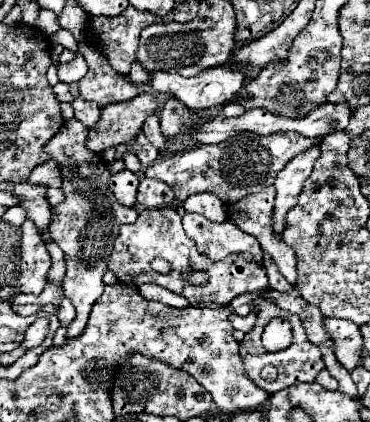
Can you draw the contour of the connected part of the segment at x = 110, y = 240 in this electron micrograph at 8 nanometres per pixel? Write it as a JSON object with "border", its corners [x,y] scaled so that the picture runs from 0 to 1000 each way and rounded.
{"border":[[[195,280],[173,289],[173,299],[124,341],[124,365],[157,384],[157,398],[168,408],[162,445],[178,464],[173,479],[141,493],[135,521],[135,559],[168,588],[178,611],[178,654],[168,664],[168,687],[205,730],[205,754],[189,763],[178,801],[222,791],[243,730],[281,687],[276,654],[292,645],[286,616],[297,611],[319,540],[330,531],[362,526],[373,512],[362,493],[341,493],[319,483],[319,474],[308,474],[308,460],[292,445],[292,422],[303,417],[292,389],[227,346],[232,318],[238,303],[205,280]]]}

